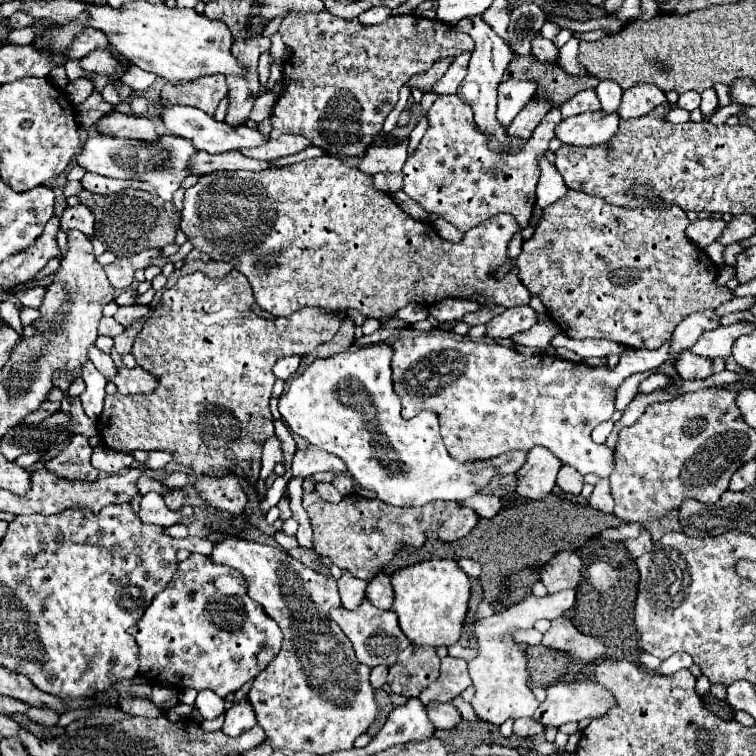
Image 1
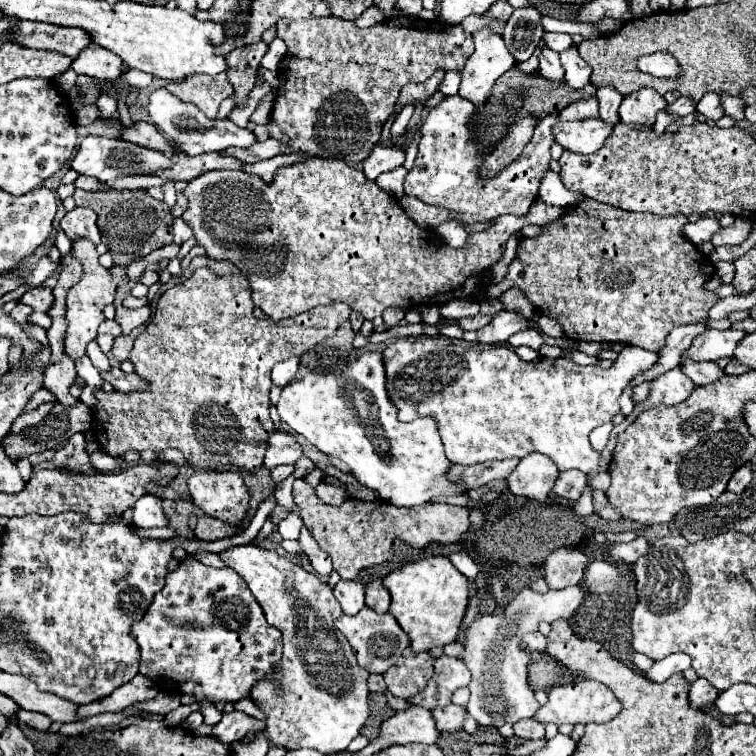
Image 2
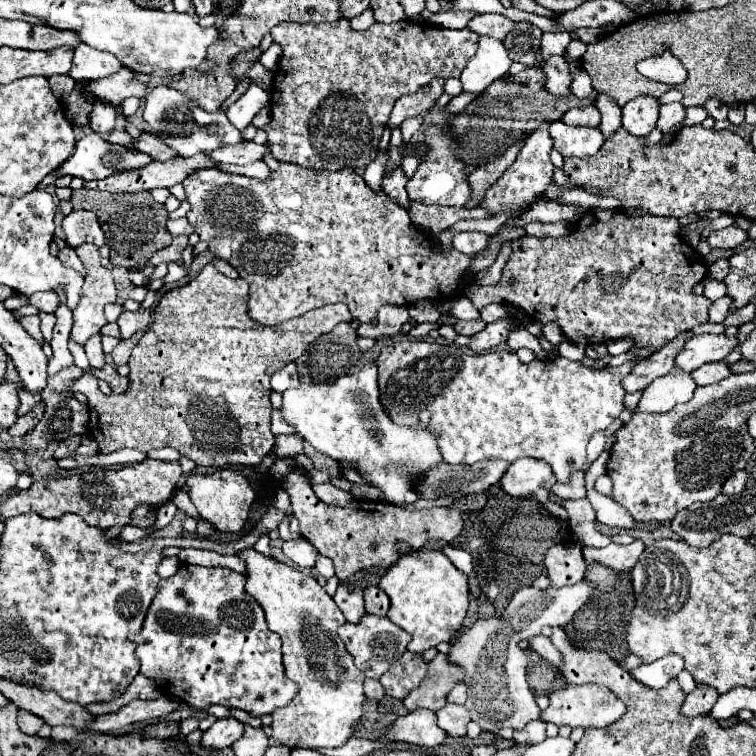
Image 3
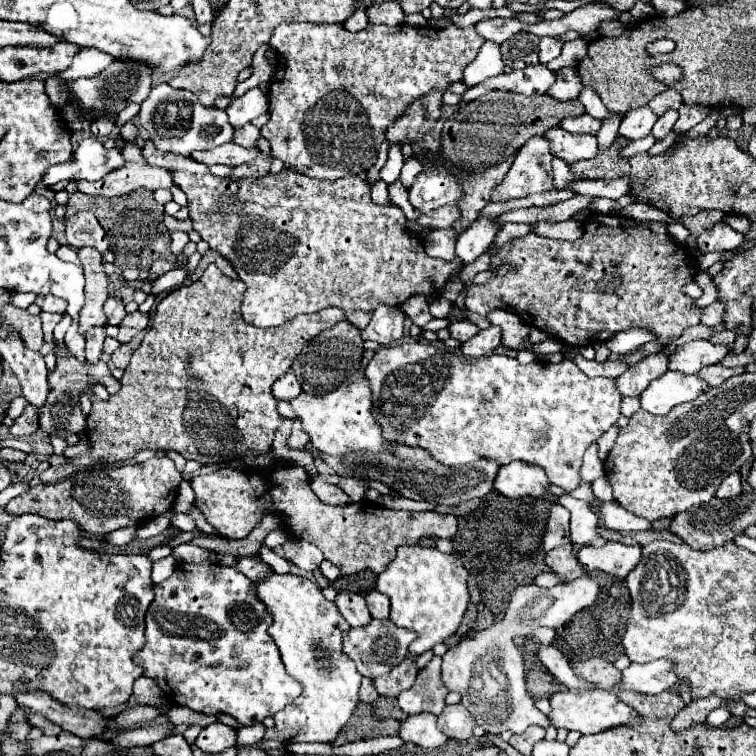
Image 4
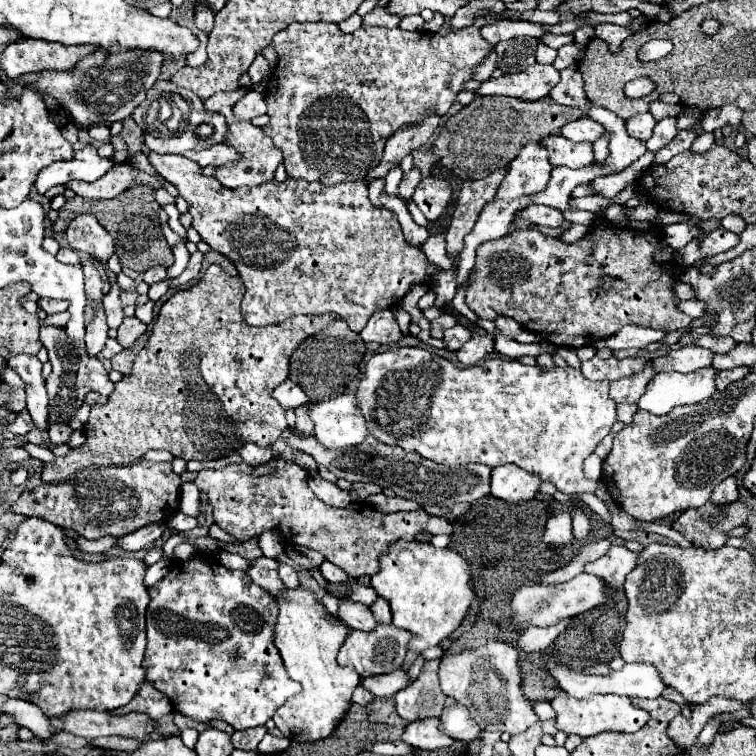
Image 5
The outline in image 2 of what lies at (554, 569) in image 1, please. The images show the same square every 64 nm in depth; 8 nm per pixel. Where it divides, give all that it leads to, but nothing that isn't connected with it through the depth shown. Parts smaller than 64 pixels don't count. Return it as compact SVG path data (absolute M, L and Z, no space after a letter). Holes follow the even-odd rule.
M558 548L544 562L544 580L550 588L566 588L582 582L588 558L578 548Z

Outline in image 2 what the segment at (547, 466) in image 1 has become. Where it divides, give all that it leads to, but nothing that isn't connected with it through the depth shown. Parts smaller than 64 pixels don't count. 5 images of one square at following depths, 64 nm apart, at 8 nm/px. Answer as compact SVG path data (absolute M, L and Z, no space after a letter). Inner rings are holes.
M532 452L520 460L514 472L508 476L508 488L516 496L526 496L538 502L546 502L554 488L558 468L546 454Z

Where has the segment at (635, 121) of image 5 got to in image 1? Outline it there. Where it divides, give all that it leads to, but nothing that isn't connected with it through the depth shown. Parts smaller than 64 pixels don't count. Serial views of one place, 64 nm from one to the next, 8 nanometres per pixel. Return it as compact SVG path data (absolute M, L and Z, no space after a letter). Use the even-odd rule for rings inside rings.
M636 84L622 94L622 104L618 108L618 114L622 120L628 118L640 118L650 114L656 106L666 102L664 92L654 84Z

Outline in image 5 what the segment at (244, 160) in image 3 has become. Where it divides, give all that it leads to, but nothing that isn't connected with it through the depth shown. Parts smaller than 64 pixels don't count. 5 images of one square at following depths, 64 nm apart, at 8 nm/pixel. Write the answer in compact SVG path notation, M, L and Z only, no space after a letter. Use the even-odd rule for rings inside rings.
M218 144L218 146L212 146L212 148L206 148L206 150L200 150L200 152L184 152L186 158L198 162L200 166L224 166L228 162L234 162L234 160L240 160L240 152L226 146L226 144Z

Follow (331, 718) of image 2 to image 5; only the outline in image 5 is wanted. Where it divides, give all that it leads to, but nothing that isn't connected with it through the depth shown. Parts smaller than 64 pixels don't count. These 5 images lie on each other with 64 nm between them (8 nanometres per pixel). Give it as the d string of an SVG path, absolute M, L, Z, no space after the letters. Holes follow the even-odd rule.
M304 584L296 588L284 586L274 596L278 604L278 622L274 626L274 644L284 658L284 666L292 680L302 684L302 692L288 700L276 714L276 728L290 742L318 742L328 738L352 706L352 694L360 684L360 676L352 666L340 666L336 660L340 644L346 640L348 626L332 616L322 600Z

